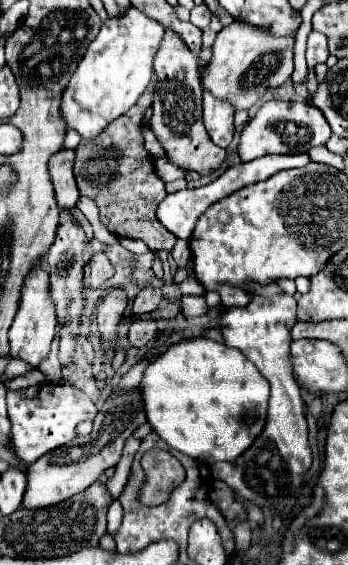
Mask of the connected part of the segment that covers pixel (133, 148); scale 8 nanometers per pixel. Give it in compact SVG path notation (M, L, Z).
M156 74L152 76L152 82L140 96L138 104L114 120L96 140L80 142L76 148L74 176L80 194L90 196L98 204L100 220L114 236L142 240L152 252L170 252L176 244L176 236L172 236L156 218L156 208L160 200L166 198L164 182L154 174L154 158L144 150L142 142L142 116L144 110L152 104L154 84Z

